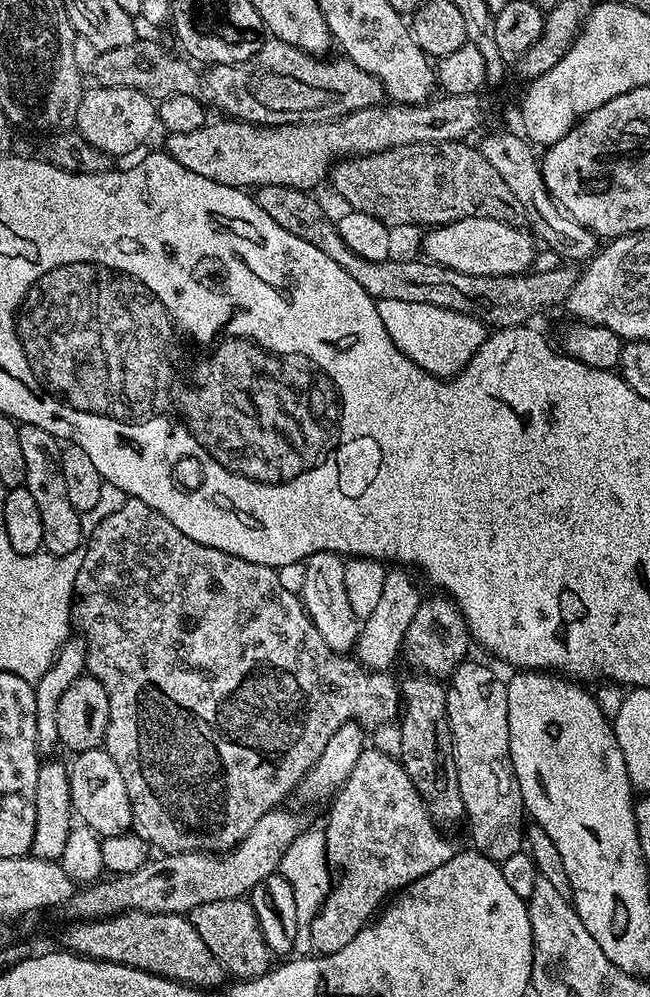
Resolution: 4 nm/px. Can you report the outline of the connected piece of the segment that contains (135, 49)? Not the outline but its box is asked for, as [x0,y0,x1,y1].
[94,38,202,102]

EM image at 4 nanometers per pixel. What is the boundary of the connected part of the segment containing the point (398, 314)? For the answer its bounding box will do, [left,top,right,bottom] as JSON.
[376,298,486,378]

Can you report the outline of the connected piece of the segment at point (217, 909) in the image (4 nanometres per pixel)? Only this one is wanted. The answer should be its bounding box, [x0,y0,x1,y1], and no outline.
[190,899,274,980]

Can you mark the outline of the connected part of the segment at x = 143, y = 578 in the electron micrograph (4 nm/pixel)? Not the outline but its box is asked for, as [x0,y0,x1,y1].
[71,498,402,852]

